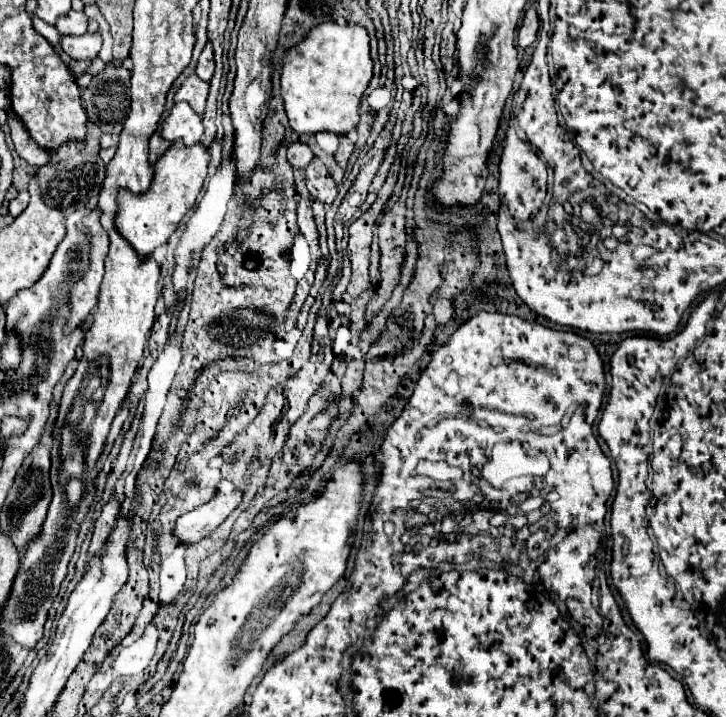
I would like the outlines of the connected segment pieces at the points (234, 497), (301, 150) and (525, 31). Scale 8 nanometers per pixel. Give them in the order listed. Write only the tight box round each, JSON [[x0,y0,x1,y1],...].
[[174,490,242,544],[286,140,314,170],[518,6,540,48]]

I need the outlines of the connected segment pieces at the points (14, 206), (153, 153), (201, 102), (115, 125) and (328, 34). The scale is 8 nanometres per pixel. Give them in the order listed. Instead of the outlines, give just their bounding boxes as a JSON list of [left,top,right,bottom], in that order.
[[8,192,30,216],[148,132,172,164],[174,74,210,114],[82,4,130,136],[280,22,372,134]]

